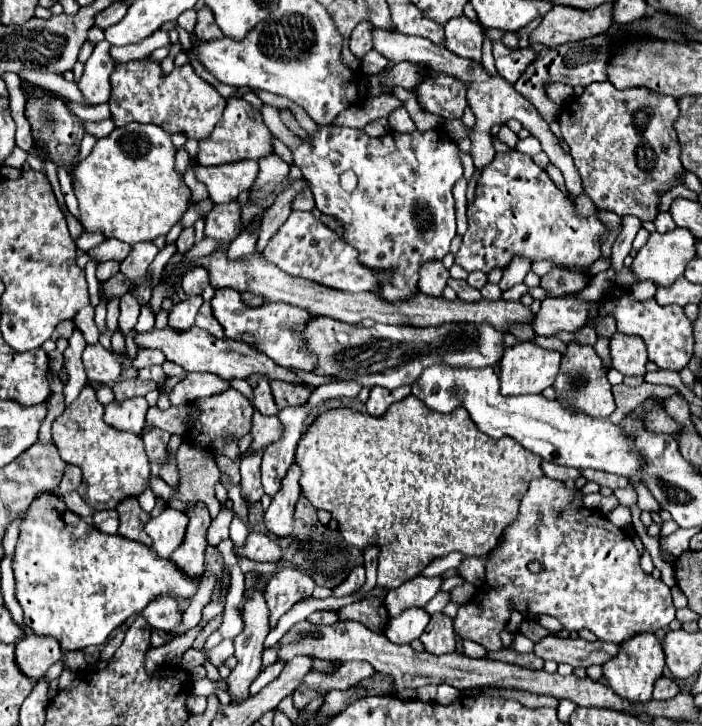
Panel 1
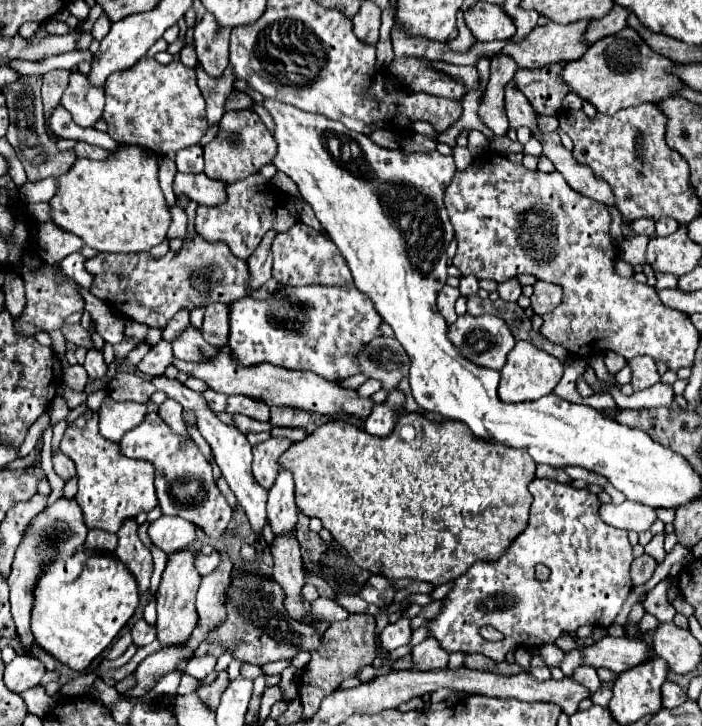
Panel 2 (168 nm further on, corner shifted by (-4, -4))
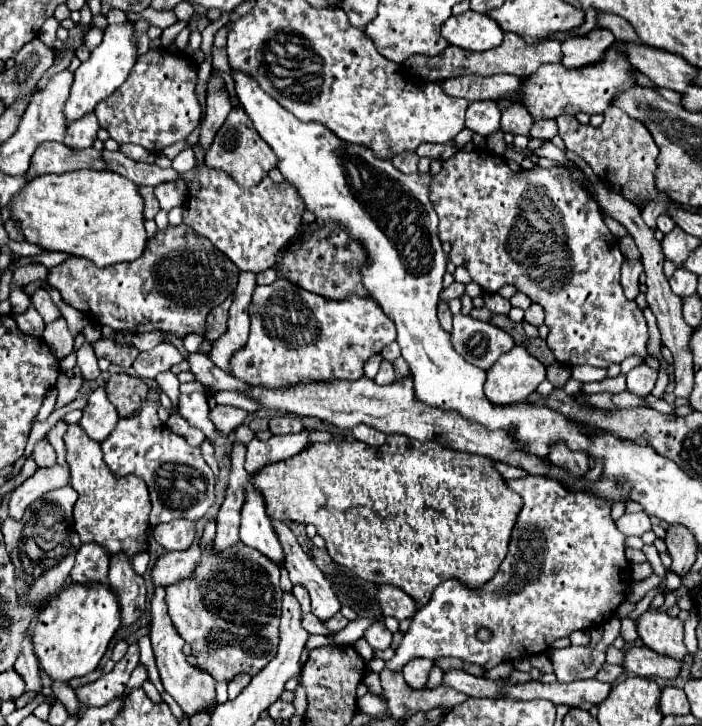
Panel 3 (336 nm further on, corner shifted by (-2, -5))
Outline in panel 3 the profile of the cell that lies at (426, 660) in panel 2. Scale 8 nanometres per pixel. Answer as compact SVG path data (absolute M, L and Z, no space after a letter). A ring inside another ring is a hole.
M411 659L403 667L403 677L405 677L407 685L413 687L413 689L423 689L427 679L429 679L431 667L433 667L431 659Z

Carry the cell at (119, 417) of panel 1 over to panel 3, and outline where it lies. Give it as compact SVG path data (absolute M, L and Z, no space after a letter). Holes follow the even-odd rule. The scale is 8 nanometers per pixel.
M105 385L97 387L91 395L89 395L89 403L83 409L83 417L79 421L79 425L85 429L85 433L95 439L95 441L103 441L111 435L113 427L117 427L119 423L119 415L117 409L109 403L107 395L105 395Z

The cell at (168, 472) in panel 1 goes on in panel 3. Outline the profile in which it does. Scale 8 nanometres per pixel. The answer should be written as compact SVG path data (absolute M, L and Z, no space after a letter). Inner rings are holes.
M143 405L137 413L121 419L115 431L101 443L101 449L105 463L115 475L133 473L147 483L153 505L149 523L153 527L173 519L189 519L197 523L215 503L215 477L201 457L201 451L161 423L153 405Z

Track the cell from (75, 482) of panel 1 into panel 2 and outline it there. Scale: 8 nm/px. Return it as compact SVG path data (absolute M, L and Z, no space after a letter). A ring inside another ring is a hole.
M53 452L53 470L57 476L61 476L63 480L69 480L75 476L75 464L63 454L63 452Z

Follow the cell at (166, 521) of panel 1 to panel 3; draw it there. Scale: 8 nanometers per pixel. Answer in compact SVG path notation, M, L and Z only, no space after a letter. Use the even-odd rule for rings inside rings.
M177 519L153 527L153 539L167 551L189 549L195 539L195 523Z

